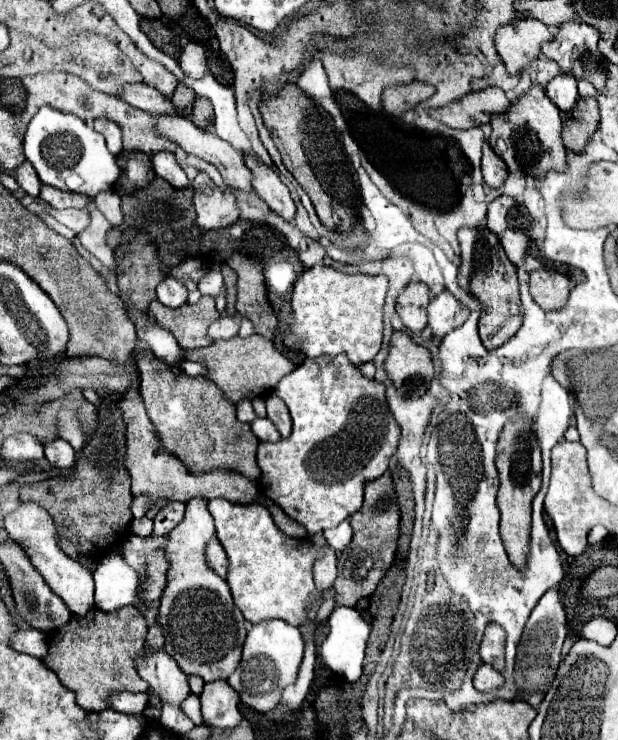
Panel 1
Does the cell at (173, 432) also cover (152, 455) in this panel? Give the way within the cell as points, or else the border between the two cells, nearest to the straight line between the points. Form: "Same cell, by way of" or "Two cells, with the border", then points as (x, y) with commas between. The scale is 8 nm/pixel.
Two cells, with the border (139, 389), (146, 412), (154, 427), (155, 435), (159, 438), (161, 449), (164, 452), (172, 453), (195, 475), (221, 469), (241, 474)

